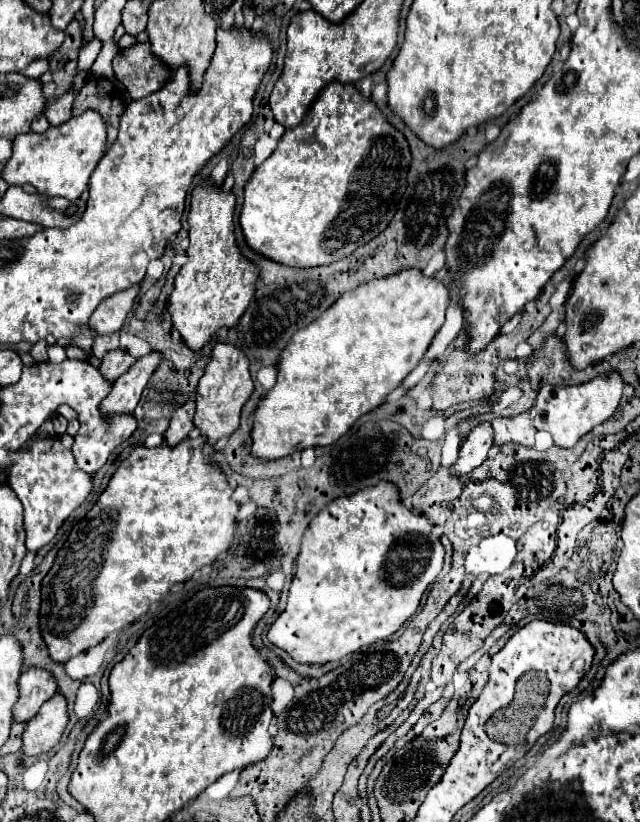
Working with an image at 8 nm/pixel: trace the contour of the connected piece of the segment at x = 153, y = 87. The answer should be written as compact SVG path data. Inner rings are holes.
M136 43L120 49L112 61L114 75L128 89L132 99L142 99L158 91L172 77L172 71L150 51L150 43Z

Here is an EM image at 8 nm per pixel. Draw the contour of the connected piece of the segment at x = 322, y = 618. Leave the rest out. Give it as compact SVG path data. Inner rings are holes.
M382 481L354 495L340 497L310 521L296 557L288 605L270 625L266 637L298 663L324 665L328 661L338 661L364 645L388 639L396 633L402 623L418 611L426 587L436 581L442 569L442 561L444 549L440 539L432 535L432 525L426 517L412 513L400 503L394 483Z

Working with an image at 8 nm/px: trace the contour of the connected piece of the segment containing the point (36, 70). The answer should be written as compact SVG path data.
M40 59L40 61L32 61L26 69L24 69L24 75L30 77L30 79L38 79L44 71L48 71L48 61Z

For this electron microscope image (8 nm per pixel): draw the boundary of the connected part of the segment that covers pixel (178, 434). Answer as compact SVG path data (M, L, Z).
M190 399L184 407L176 409L172 419L170 419L170 425L164 433L164 441L168 447L174 447L178 445L182 439L188 437L188 433L194 429L194 423L192 423L192 417L194 417L194 401Z

